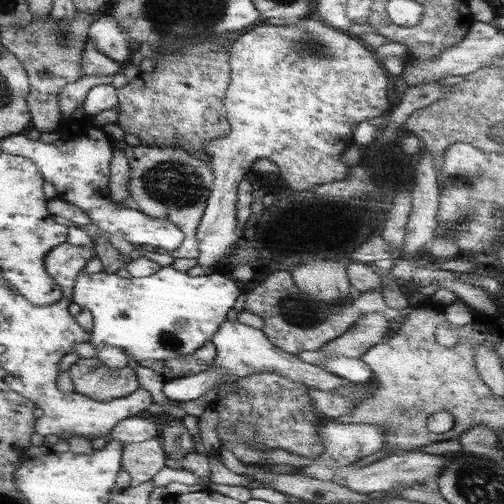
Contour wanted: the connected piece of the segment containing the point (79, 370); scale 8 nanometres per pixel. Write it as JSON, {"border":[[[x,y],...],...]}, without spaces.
{"border":[[[96,357],[79,358],[67,371],[74,383],[74,393],[98,402],[124,398],[139,389],[134,369],[108,368]]]}

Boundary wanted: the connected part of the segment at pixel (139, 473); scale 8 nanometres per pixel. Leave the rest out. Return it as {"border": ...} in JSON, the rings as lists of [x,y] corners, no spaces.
{"border":[[[161,437],[123,445],[121,469],[131,477],[130,487],[152,481],[164,466],[167,454]]]}

